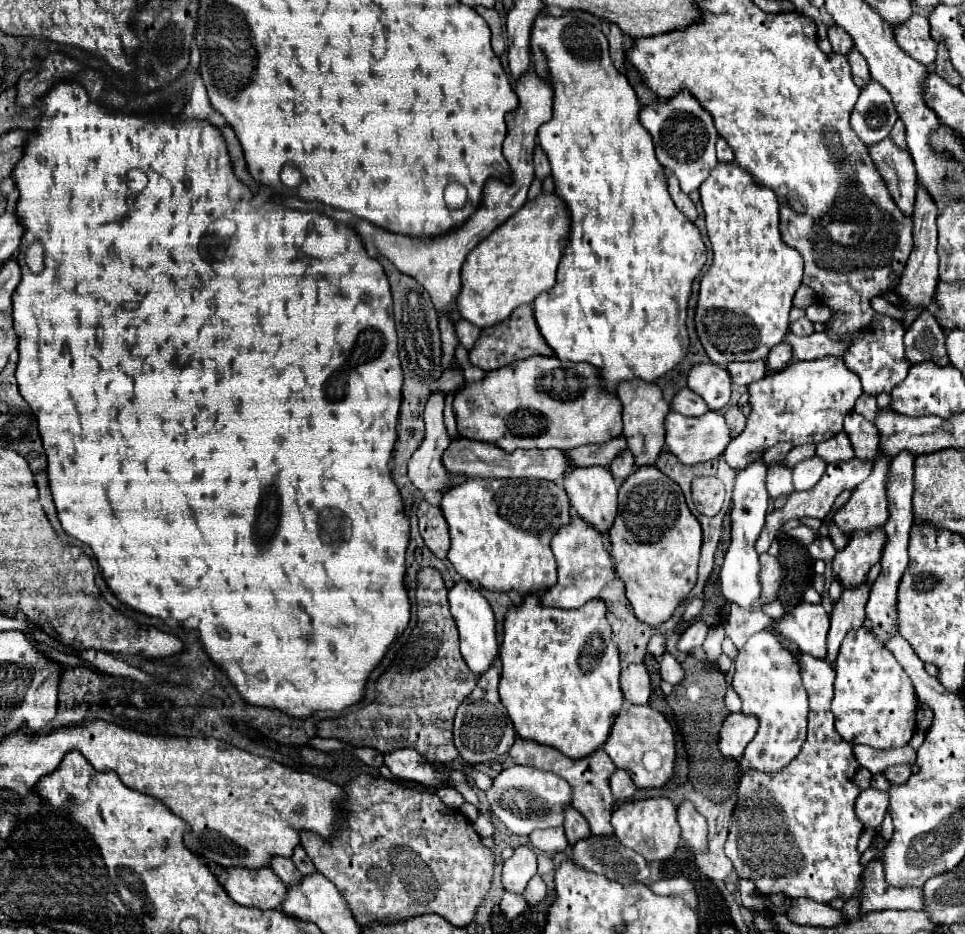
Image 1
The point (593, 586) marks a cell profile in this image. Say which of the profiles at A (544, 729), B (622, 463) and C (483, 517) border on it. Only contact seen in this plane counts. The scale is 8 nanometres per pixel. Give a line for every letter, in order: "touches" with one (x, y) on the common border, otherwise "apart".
A: touches (564, 608)
B: apart
C: touches (553, 554)

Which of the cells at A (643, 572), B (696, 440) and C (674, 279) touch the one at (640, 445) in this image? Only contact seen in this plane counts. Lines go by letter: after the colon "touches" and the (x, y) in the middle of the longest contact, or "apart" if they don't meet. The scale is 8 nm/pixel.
A: touches (646, 464)
B: touches (664, 427)
C: touches (633, 378)

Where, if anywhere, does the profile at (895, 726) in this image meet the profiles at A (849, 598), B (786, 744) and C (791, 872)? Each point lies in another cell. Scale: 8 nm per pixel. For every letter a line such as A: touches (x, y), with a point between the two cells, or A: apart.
A: touches (843, 639)
B: apart
C: touches (832, 712)

